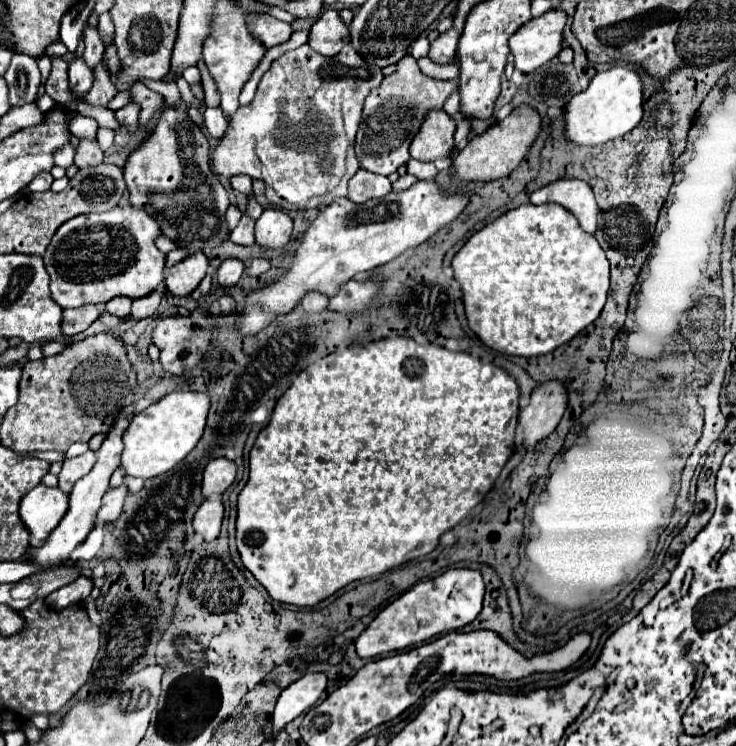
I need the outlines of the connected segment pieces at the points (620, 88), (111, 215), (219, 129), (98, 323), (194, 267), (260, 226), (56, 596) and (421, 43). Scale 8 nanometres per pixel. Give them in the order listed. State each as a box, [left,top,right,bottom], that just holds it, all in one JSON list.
[[564,64,642,146],[44,206,164,308],[204,108,226,138],[71,313,125,343],[166,252,208,296],[256,208,292,248],[46,576,92,610],[410,36,430,60]]

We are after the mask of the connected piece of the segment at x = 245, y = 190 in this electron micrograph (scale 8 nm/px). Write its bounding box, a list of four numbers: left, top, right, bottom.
[230,174,252,196]

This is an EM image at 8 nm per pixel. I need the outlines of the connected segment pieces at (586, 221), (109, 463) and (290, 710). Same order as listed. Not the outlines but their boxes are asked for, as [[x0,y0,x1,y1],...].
[[530,180,598,234],[28,420,128,566],[272,672,328,730]]

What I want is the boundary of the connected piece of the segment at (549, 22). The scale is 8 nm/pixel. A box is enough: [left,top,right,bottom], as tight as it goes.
[510,10,566,72]

